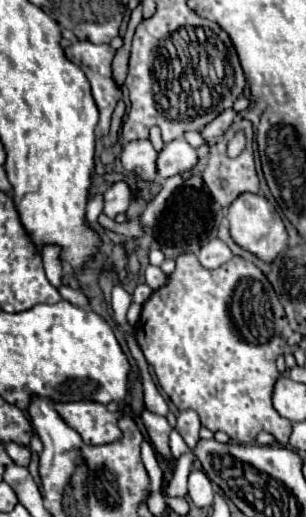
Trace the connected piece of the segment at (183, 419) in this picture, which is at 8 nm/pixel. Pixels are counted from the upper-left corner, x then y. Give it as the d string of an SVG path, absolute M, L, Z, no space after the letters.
M194 410L180 412L178 414L178 422L176 422L176 430L184 438L188 448L194 448L196 442L200 440L200 436L198 436L198 432L200 432L200 418L198 418L198 414Z

